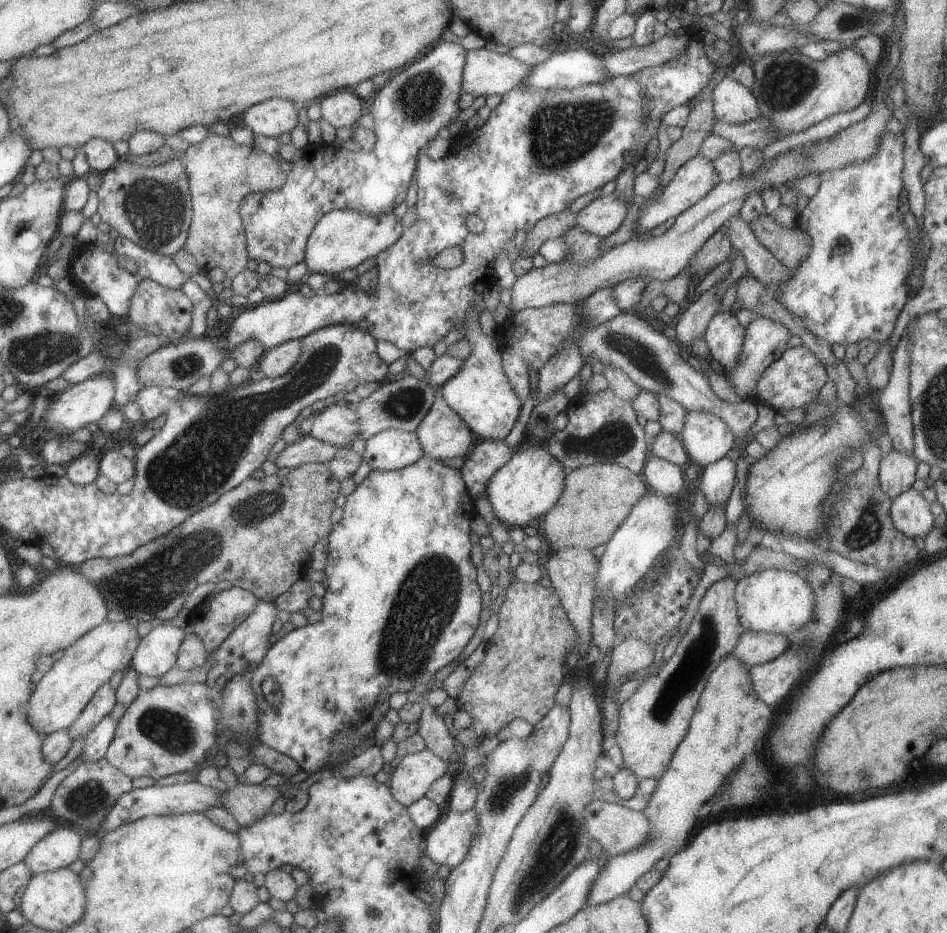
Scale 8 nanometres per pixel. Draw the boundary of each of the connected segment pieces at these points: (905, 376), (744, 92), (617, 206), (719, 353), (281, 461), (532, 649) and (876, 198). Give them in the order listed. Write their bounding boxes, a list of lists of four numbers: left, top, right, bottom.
[[879,334,915,456],[713,76,761,124],[577,195,628,238],[703,311,746,371],[274,435,338,469],[456,580,579,740],[774,132,915,347]]

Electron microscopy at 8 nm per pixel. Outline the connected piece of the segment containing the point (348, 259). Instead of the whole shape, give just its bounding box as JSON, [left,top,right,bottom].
[304,209,403,279]

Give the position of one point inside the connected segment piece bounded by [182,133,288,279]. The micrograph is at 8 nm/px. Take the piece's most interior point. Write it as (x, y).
(221, 171)

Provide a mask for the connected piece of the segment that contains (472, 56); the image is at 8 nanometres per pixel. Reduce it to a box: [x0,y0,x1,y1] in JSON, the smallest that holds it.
[462,47,530,98]

